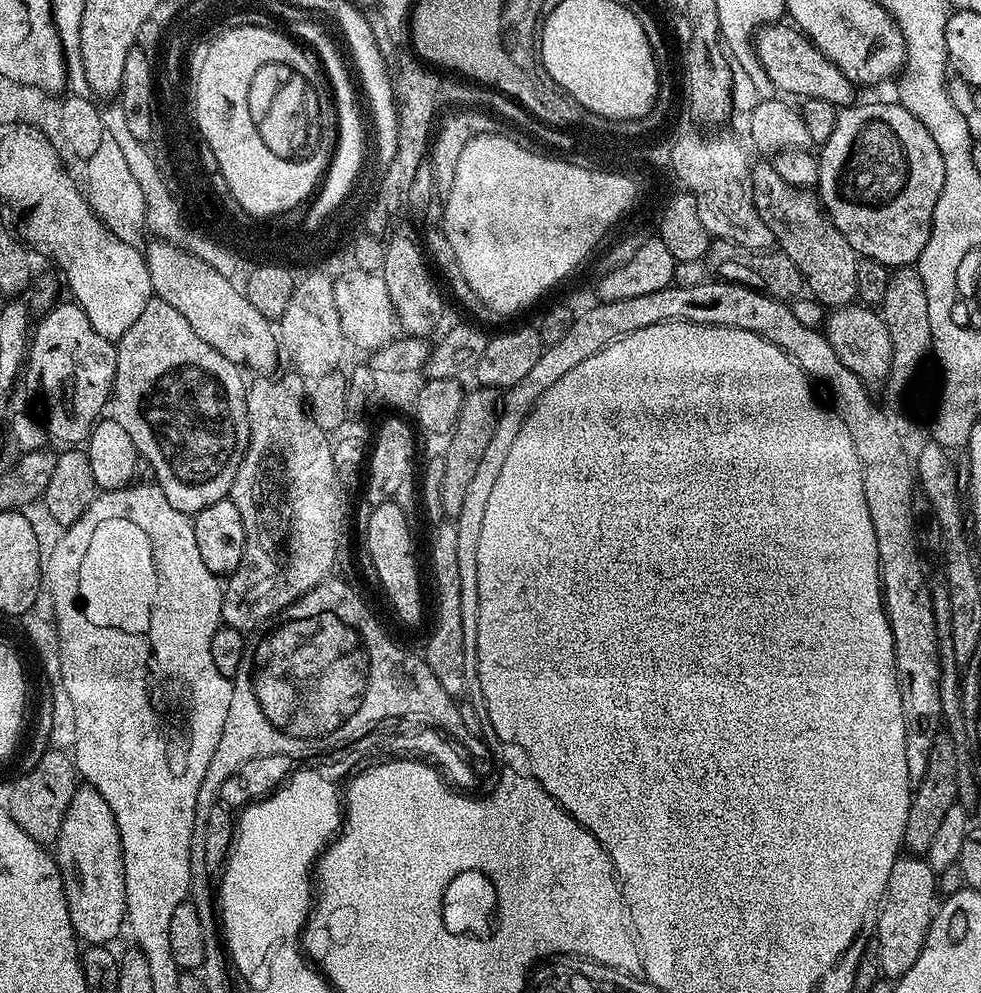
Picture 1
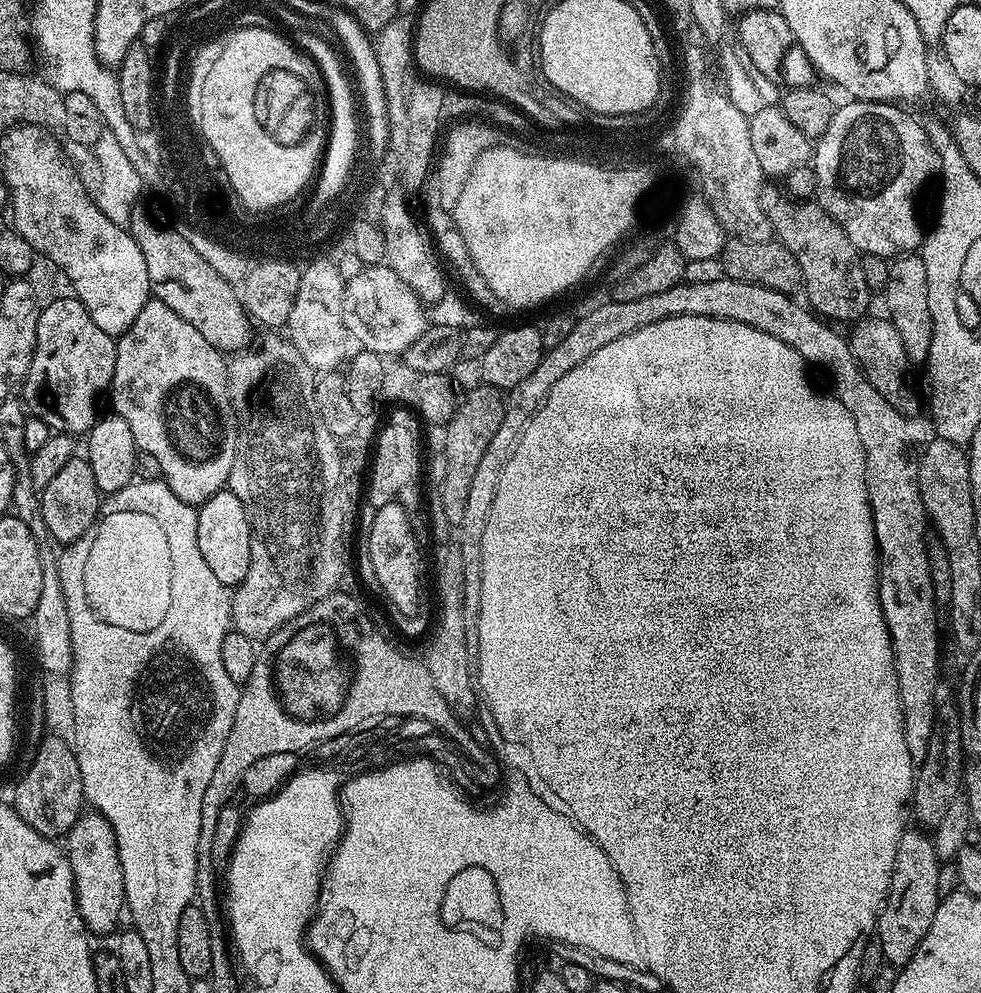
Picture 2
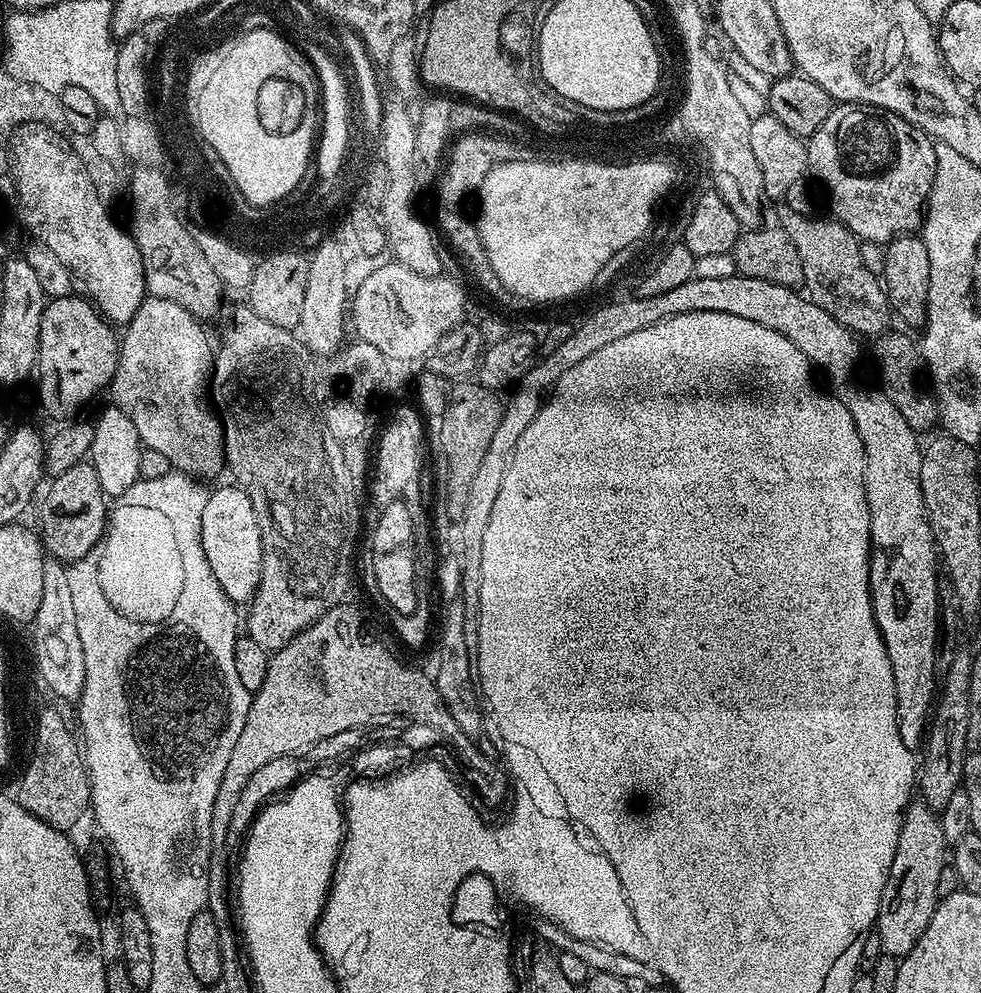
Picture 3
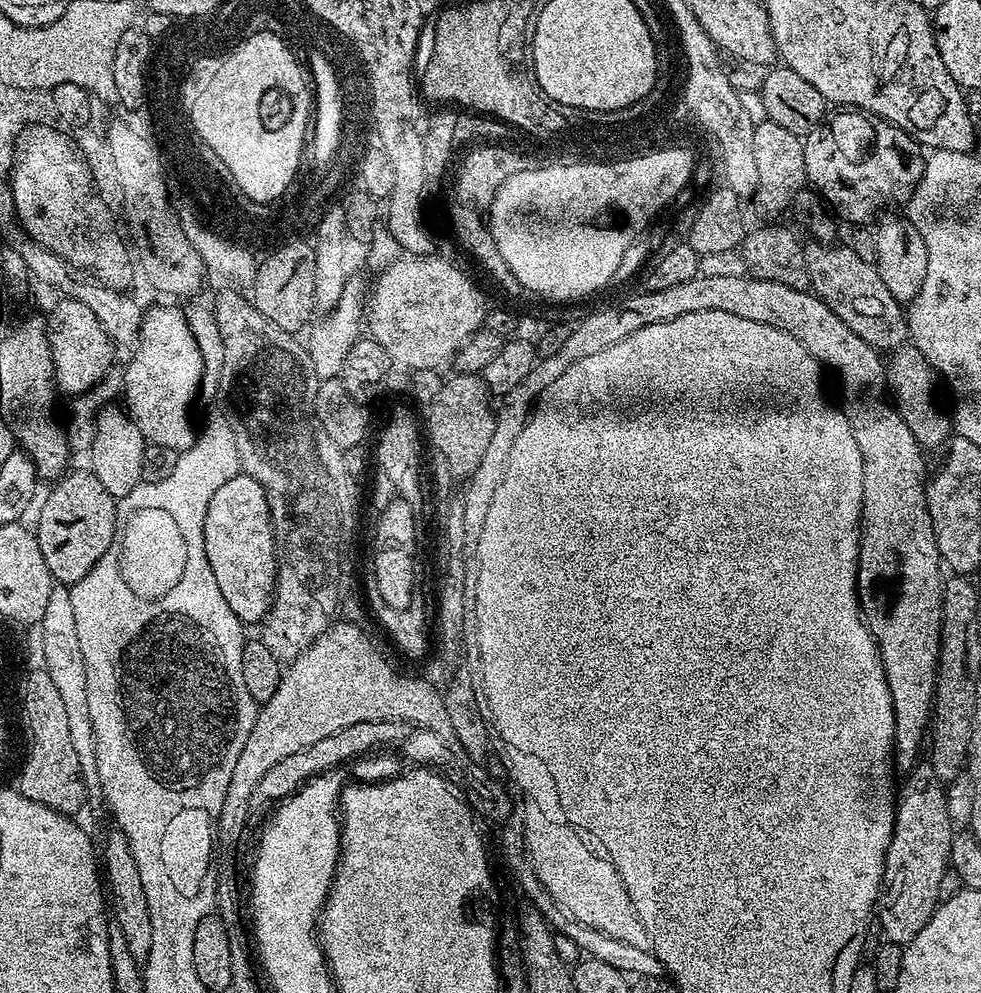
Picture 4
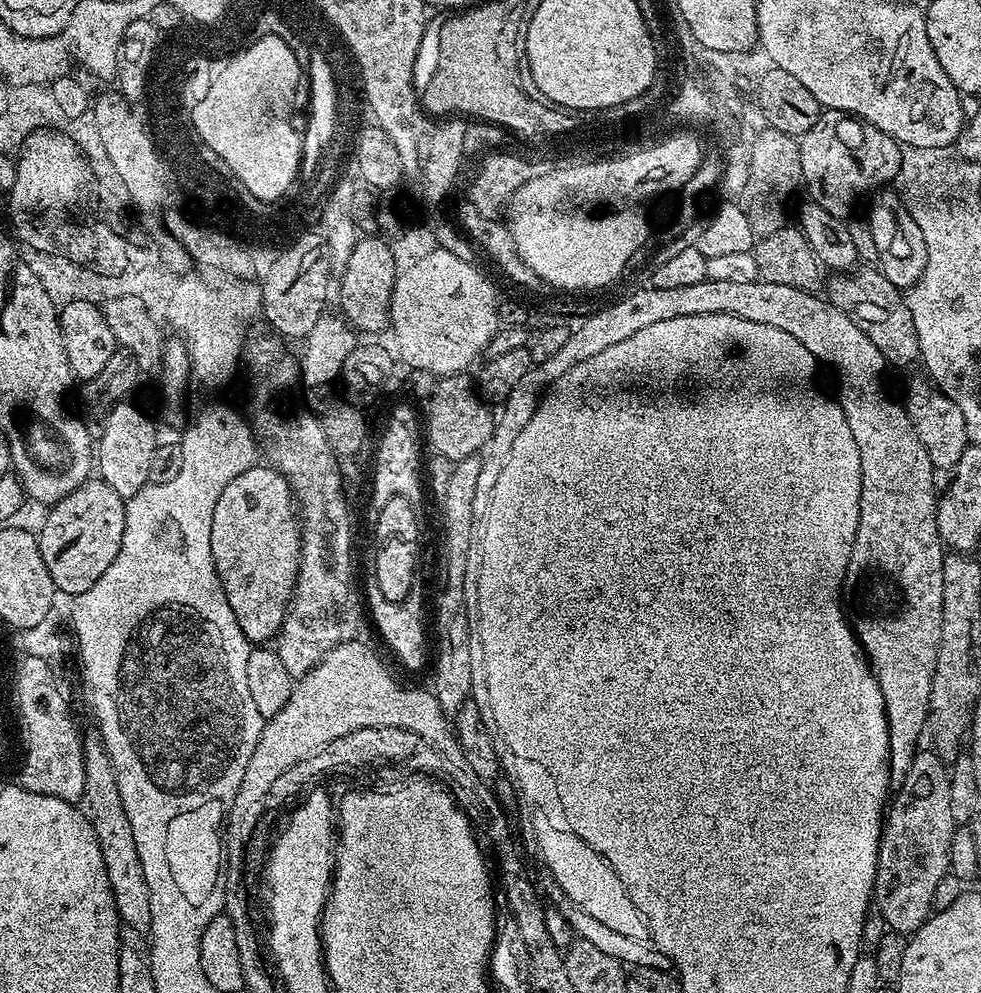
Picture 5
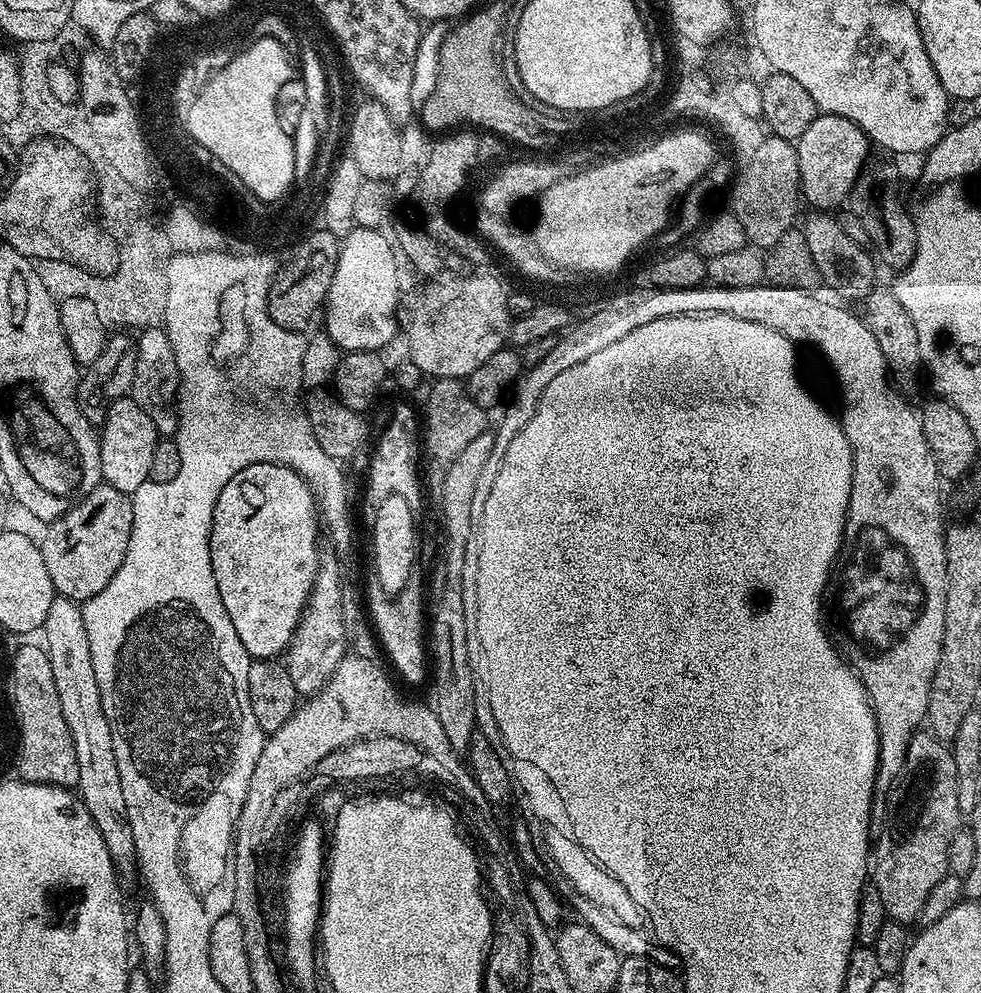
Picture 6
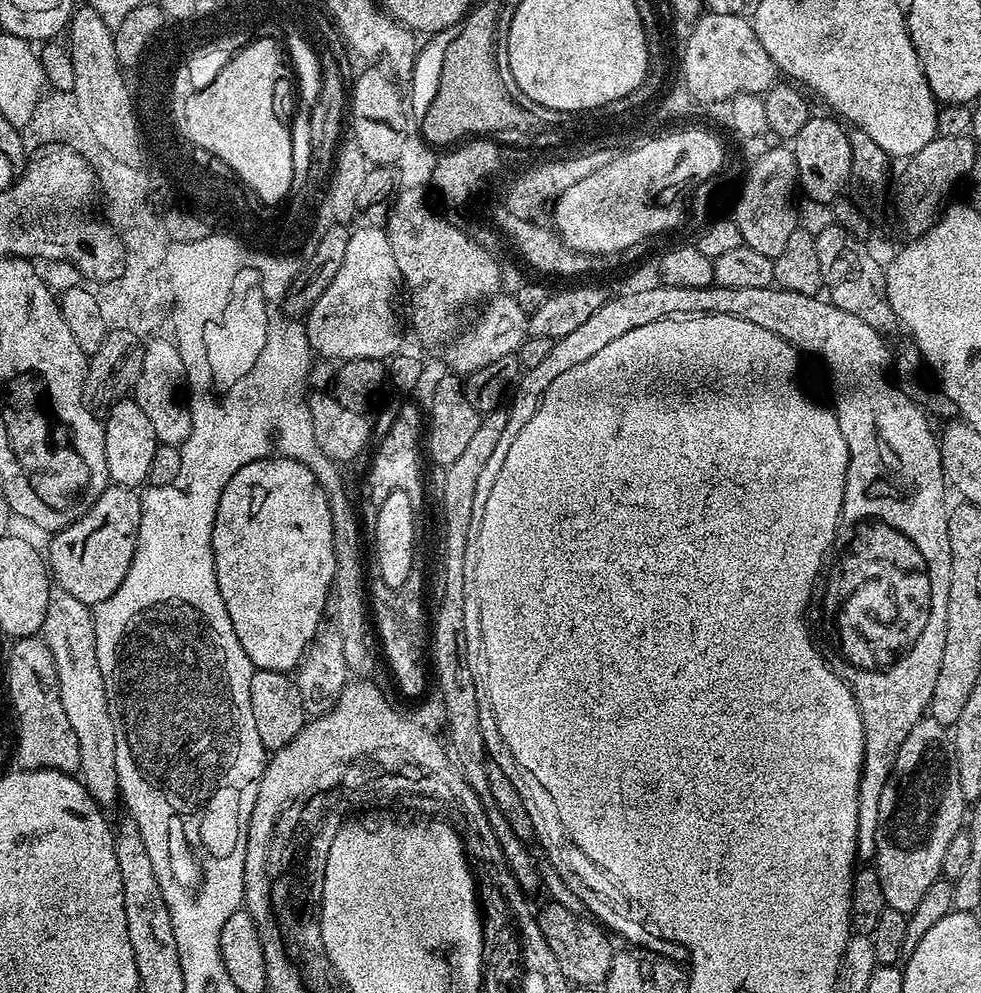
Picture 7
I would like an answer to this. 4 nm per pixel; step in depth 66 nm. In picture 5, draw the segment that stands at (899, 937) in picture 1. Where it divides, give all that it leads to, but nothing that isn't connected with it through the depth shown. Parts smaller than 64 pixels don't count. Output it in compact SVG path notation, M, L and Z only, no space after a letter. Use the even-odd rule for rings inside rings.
M920 750L917 752L910 770L903 774L899 781L900 793L891 797L886 808L886 819L880 833L880 853L876 863L876 886L874 904L882 914L885 925L891 931L911 934L928 920L934 911L935 890L938 882L950 872L950 842L958 827L954 813L950 811L950 768L935 751Z

